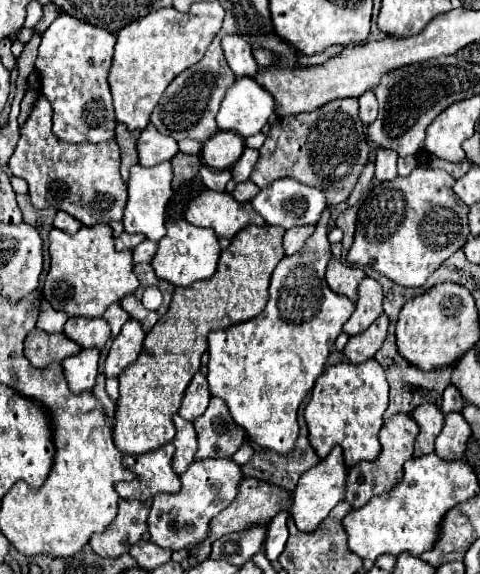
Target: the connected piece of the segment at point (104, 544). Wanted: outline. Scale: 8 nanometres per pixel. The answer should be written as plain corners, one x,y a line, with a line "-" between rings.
121,499
113,523
109,525
109,531
103,531
101,535
91,535
89,545
91,549
101,557
119,557
129,551
133,543
141,539
143,533
147,533
147,515
149,509
143,501
137,499

